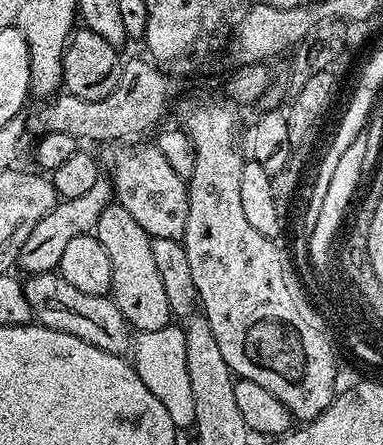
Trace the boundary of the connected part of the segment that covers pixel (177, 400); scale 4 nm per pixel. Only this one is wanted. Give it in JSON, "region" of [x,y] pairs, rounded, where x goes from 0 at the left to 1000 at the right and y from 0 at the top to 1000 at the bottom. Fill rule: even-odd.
{"region":[[[446,730],[405,744],[366,744],[345,762],[345,813],[366,856],[397,874],[397,883],[439,919],[457,962],[493,962],[507,946],[501,863],[491,858],[486,809],[486,746],[473,733]]]}

